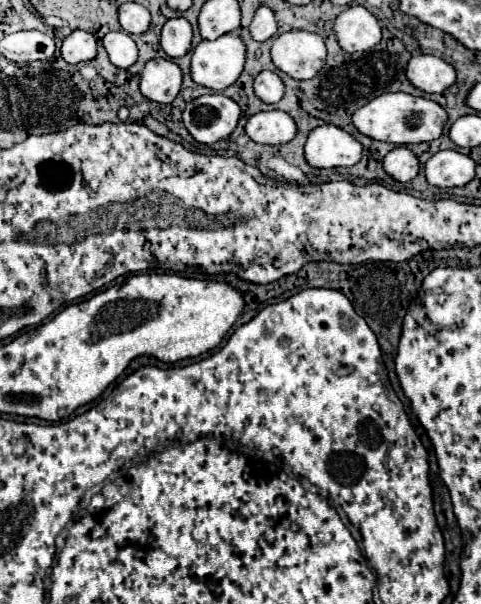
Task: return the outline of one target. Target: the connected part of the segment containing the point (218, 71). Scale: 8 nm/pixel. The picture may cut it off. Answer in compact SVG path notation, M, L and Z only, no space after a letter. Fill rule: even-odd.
M225 33L215 41L201 41L191 59L193 81L213 91L223 91L239 79L245 51L243 39L235 33Z

